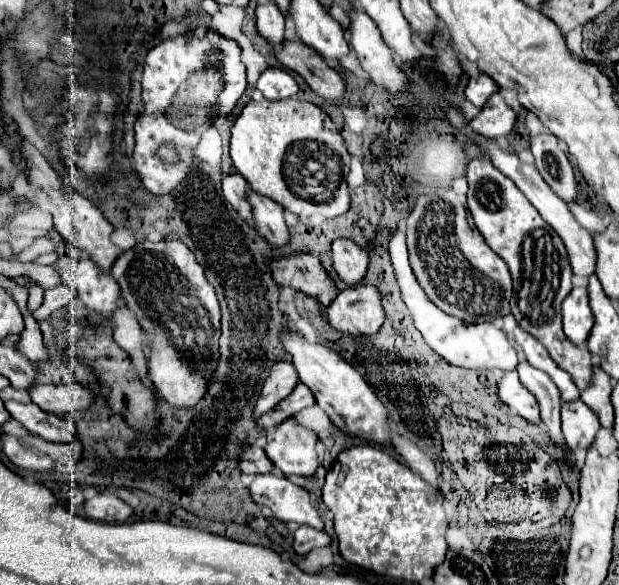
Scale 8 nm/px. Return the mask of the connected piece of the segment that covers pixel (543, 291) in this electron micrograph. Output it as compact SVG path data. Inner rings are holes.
M476 158L468 164L468 210L474 220L474 226L484 236L486 244L508 264L514 280L514 298L510 302L516 322L530 334L534 334L550 352L552 360L572 374L574 384L584 390L590 382L592 354L588 348L578 348L562 332L562 314L560 304L572 290L572 270L566 262L566 250L562 240L546 222L538 210L528 202L528 198L506 178L492 162Z

